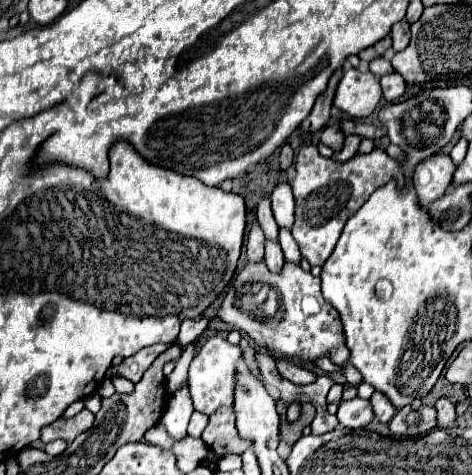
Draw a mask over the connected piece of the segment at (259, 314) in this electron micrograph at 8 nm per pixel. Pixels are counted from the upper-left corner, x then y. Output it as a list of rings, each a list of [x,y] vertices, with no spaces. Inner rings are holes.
[[[248,263],[230,283],[218,317],[248,333],[260,347],[276,351],[298,363],[314,363],[328,357],[332,363],[346,363],[344,329],[340,315],[320,293],[320,277],[286,263],[280,273],[270,273],[264,263]]]

